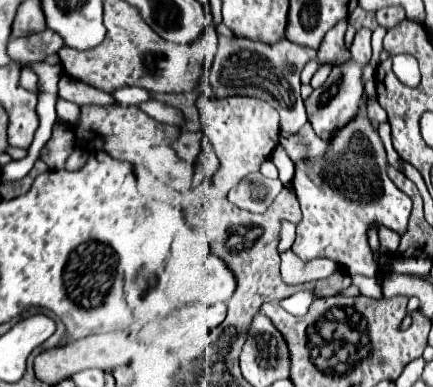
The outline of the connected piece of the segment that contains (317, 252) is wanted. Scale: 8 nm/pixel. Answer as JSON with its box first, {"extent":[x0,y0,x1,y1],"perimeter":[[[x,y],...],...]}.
{"extent":[280,107,412,277],"perimeter":[[[364,107],[358,121],[354,121],[354,125],[350,127],[344,127],[342,135],[338,133],[336,137],[328,143],[326,153],[318,157],[304,155],[298,143],[294,143],[294,135],[282,135],[280,139],[282,147],[288,151],[290,159],[296,165],[292,185],[304,215],[296,225],[296,241],[292,245],[292,251],[302,261],[328,257],[348,267],[350,275],[362,273],[372,277],[376,275],[376,263],[366,239],[366,223],[382,223],[396,233],[402,233],[406,231],[412,201],[388,179],[386,151],[378,131],[366,117]]]}

